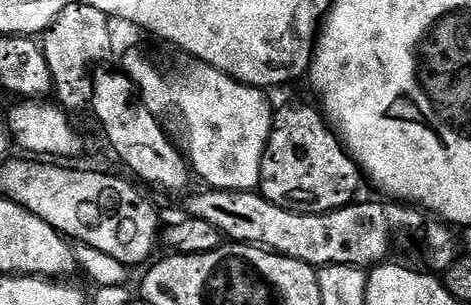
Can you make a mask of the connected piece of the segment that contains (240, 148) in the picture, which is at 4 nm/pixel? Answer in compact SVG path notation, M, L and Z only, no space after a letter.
M135 45L124 51L119 67L153 115L162 116L166 105L178 105L185 125L183 151L192 172L198 174L208 188L252 192L260 186L262 157L275 112L266 90L241 84L225 72L201 62L192 64L185 73L153 73L150 57Z

